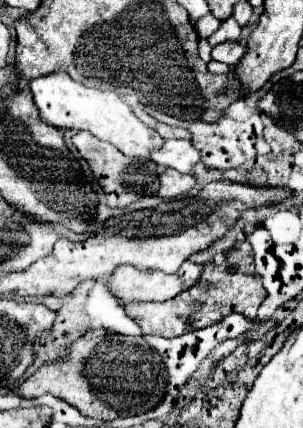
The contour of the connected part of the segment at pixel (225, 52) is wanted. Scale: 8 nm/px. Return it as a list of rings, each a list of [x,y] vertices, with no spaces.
[[[222,43],[212,49],[212,59],[222,61],[226,65],[236,65],[244,55],[246,55],[248,47],[240,45],[240,43]]]

